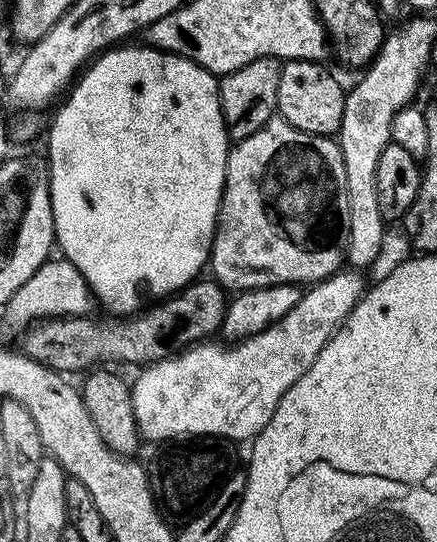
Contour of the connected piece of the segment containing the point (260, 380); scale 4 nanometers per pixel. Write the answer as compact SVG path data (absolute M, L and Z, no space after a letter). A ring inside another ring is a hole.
M339 270L328 279L319 280L303 291L300 302L296 302L296 306L292 306L292 310L288 310L280 322L244 341L229 346L222 342L203 342L185 352L179 352L177 356L169 356L167 360L145 365L139 371L142 373L138 381L132 384L139 433L145 439L147 436L157 442L173 442L188 436L249 441L257 436L260 430L264 430L264 426L268 426L272 414L276 414L280 398L284 398L284 394L288 394L288 390L292 390L300 378L304 378L308 366L316 362L316 354L324 350L326 343L334 337L350 311L362 299L368 287L367 281L362 281L362 276L363 273L358 270Z

